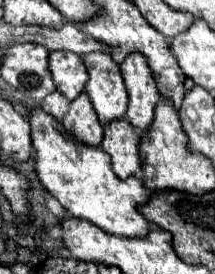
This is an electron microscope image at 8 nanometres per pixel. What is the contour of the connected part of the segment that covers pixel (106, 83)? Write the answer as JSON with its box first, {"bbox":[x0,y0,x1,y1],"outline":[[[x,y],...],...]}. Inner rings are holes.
{"bbox":[81,52,127,124],"outline":[[[89,52],[81,56],[87,66],[89,82],[85,92],[99,116],[101,124],[121,118],[127,112],[127,90],[119,64],[107,52]]]}

